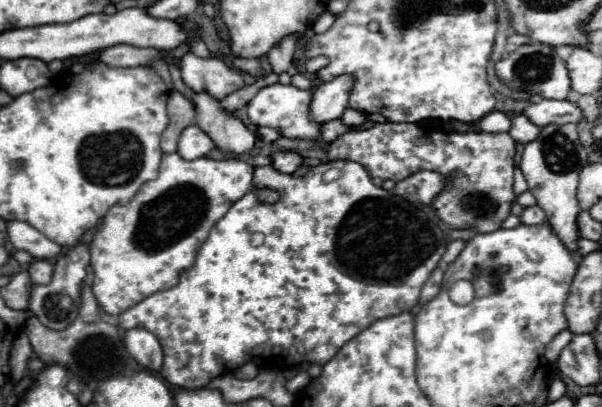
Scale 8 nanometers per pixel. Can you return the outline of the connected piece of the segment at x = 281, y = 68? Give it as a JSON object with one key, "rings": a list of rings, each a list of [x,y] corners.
{"rings":[[[285,37],[279,45],[275,45],[275,47],[269,51],[267,59],[269,59],[269,63],[271,63],[273,73],[281,75],[281,73],[285,73],[285,71],[291,67],[293,55],[295,55],[295,45],[297,45],[297,39],[295,39],[295,37]]]}

